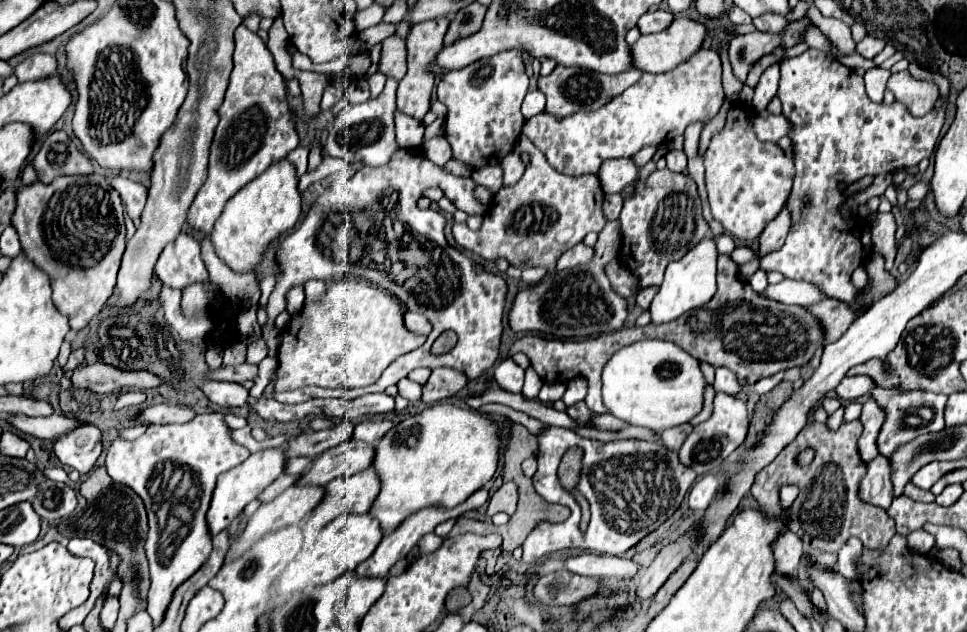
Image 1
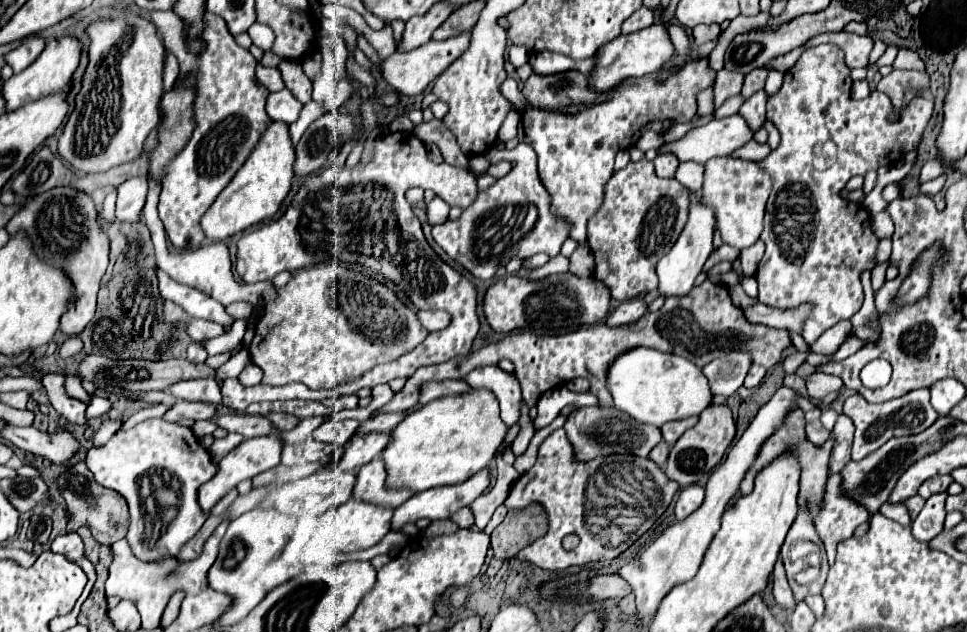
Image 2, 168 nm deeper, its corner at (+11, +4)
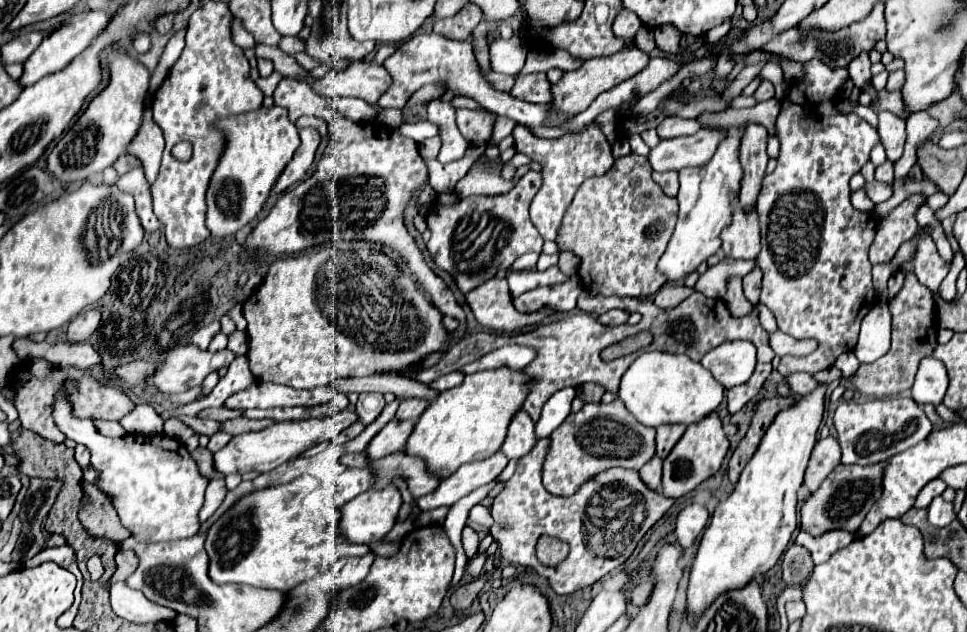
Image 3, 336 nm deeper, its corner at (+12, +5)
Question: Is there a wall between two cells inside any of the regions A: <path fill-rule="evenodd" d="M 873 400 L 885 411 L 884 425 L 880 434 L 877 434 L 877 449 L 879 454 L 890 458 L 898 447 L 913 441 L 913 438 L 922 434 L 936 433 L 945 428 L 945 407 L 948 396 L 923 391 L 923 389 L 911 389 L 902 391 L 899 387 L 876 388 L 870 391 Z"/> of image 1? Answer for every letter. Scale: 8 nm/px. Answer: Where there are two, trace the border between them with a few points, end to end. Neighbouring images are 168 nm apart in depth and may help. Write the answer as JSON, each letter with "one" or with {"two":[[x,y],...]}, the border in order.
{"A":"one"}

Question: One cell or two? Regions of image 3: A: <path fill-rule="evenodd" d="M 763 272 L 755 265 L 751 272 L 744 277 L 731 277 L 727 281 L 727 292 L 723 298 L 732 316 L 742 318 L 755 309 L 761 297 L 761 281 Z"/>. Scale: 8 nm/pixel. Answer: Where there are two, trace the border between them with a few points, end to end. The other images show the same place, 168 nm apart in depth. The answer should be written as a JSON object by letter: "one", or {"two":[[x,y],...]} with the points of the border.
{"A":{"two":[[743,277],[743,295],[754,305]]}}

